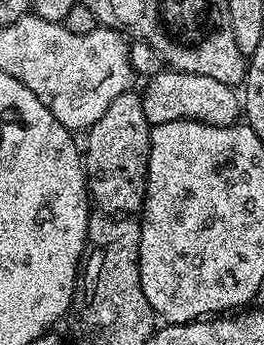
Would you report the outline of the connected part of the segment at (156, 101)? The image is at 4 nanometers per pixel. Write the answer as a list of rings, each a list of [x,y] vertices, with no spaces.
[[[163,69],[149,76],[145,83],[147,85],[141,92],[141,105],[144,107],[145,119],[151,126],[180,119],[194,119],[199,123],[229,127],[239,120],[242,113],[242,101],[237,90],[204,74]]]

